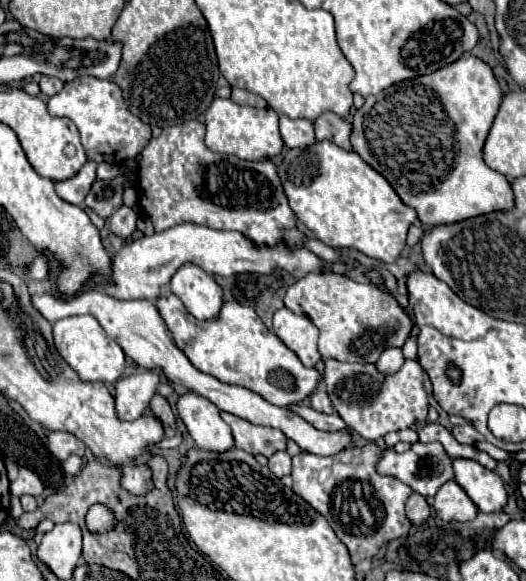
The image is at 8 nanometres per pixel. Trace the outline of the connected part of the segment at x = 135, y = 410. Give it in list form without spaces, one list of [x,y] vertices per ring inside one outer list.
[[[160,368],[120,378],[116,384],[116,412],[120,414],[120,418],[138,418],[140,414],[144,414],[152,396],[156,394],[160,378]]]

